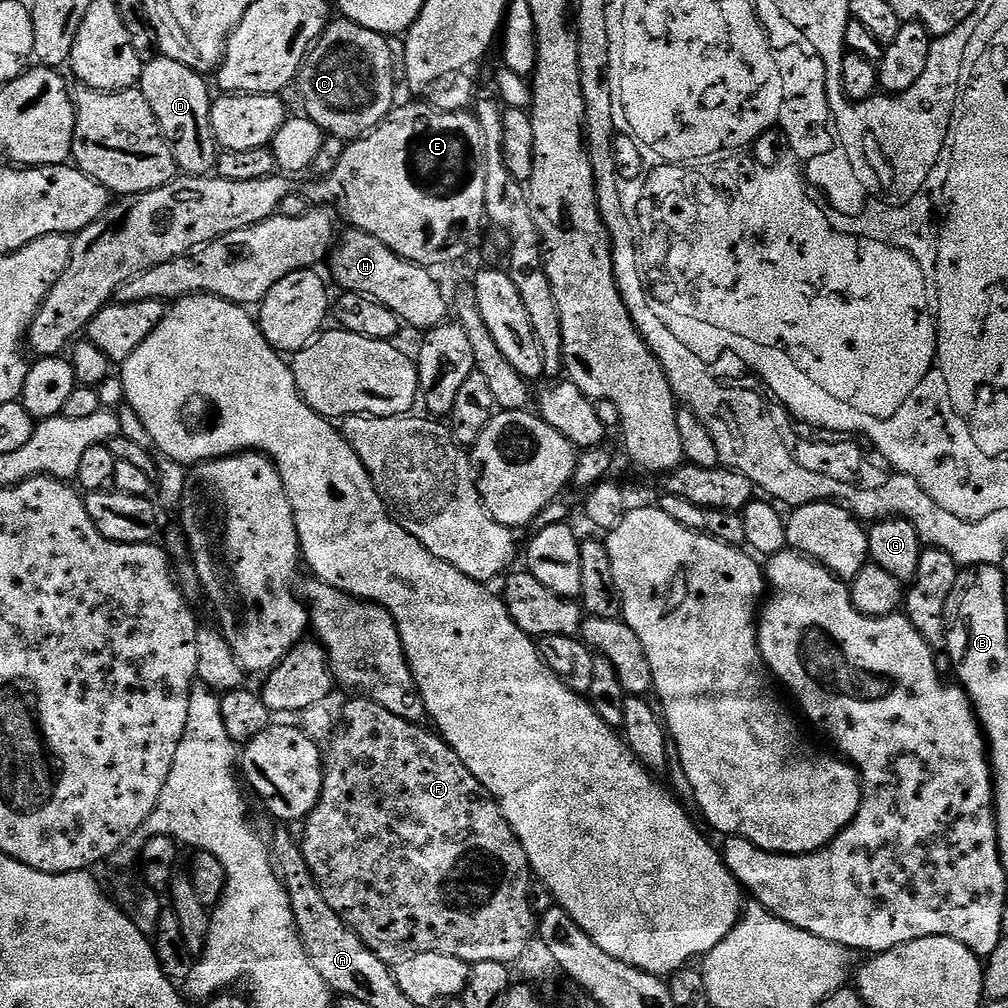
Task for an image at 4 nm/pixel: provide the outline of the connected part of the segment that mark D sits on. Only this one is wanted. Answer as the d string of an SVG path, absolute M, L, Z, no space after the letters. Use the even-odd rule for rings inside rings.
M157 54L153 60L147 61L140 69L138 90L150 102L150 110L154 110L154 118L174 154L177 169L185 176L207 176L215 169L218 145L214 138L214 130L210 126L210 110L213 93L208 93L208 84L201 73L190 66L182 66L182 62L174 62L174 58Z

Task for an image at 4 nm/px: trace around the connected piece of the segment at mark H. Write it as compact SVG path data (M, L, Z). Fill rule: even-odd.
M348 230L339 237L338 243L330 253L332 276L344 292L357 292L382 302L405 325L419 330L436 328L445 323L450 316L450 300L444 296L437 280L423 265L410 263L400 255L394 254L378 238L365 232ZM449 312L449 316L448 316Z

